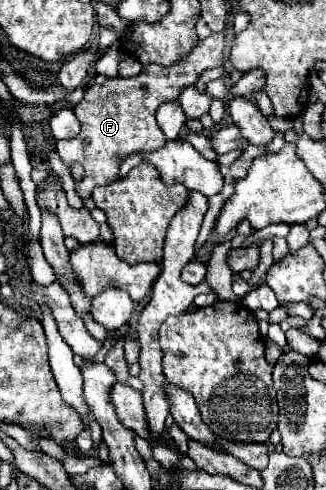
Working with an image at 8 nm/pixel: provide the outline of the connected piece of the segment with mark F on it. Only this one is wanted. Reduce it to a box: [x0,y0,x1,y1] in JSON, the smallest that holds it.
[55,32,225,200]

